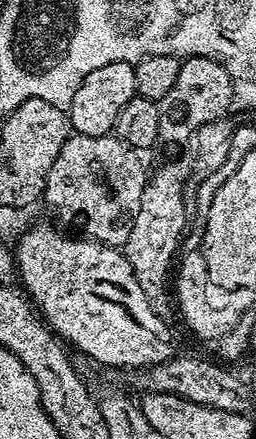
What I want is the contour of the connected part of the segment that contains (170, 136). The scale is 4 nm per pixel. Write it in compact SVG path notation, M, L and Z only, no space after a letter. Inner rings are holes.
M203 56L184 58L174 86L158 102L158 142L163 145L177 141L186 146L203 125L224 118L231 111L233 83L234 78L219 62Z

